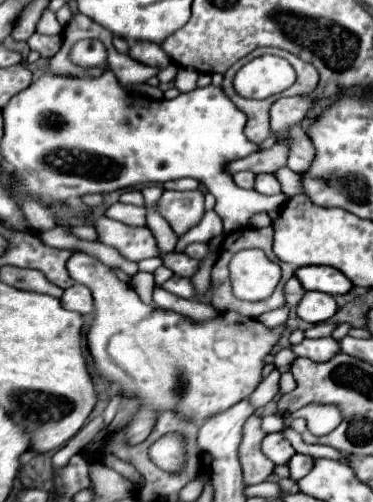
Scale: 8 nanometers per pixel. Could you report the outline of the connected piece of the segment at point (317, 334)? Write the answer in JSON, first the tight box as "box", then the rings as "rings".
{"box":[305,322,333,338],"rings":[[[323,322],[323,324],[317,324],[317,326],[313,326],[313,328],[309,328],[309,330],[305,330],[305,338],[321,338],[321,336],[329,336],[329,332],[333,332],[333,324],[327,324],[327,322]]]}

